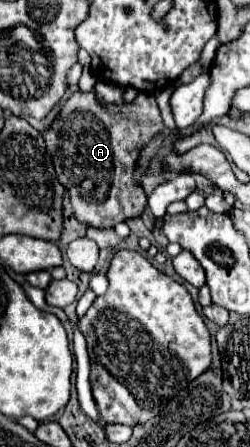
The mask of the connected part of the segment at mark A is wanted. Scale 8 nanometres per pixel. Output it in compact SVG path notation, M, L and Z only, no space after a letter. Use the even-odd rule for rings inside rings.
M95 91L75 93L63 105L61 115L51 129L43 133L59 181L69 189L73 213L91 227L113 227L143 213L147 197L143 187L133 183L133 165L139 149L159 131L163 121L155 95L139 93L129 105L103 109L95 101Z

